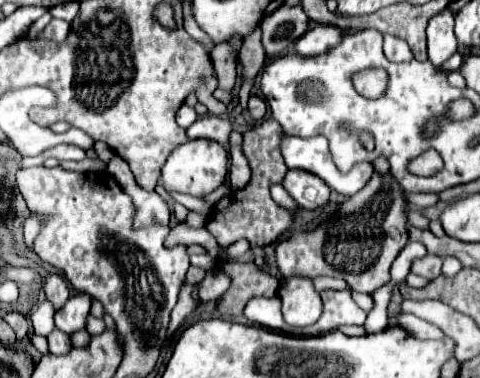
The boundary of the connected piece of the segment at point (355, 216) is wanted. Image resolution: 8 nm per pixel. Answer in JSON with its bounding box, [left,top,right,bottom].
[276,173,408,295]

